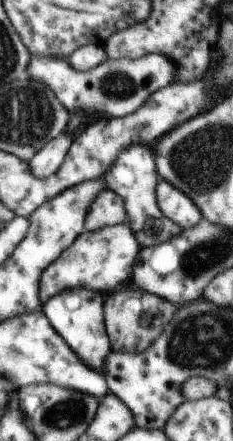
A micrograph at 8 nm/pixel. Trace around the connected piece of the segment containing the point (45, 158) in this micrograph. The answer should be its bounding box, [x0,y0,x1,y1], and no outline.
[29,132,74,177]

